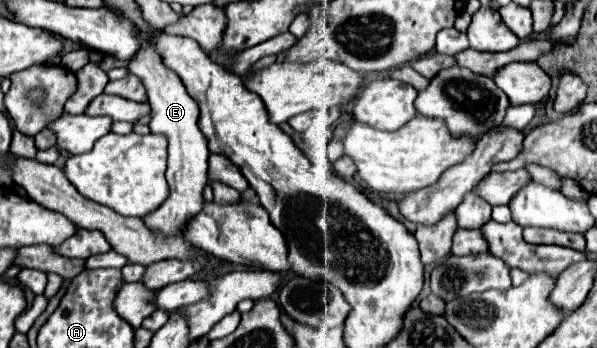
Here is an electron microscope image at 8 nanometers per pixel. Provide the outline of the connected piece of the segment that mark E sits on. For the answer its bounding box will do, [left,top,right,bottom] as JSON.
[128,47,208,235]

